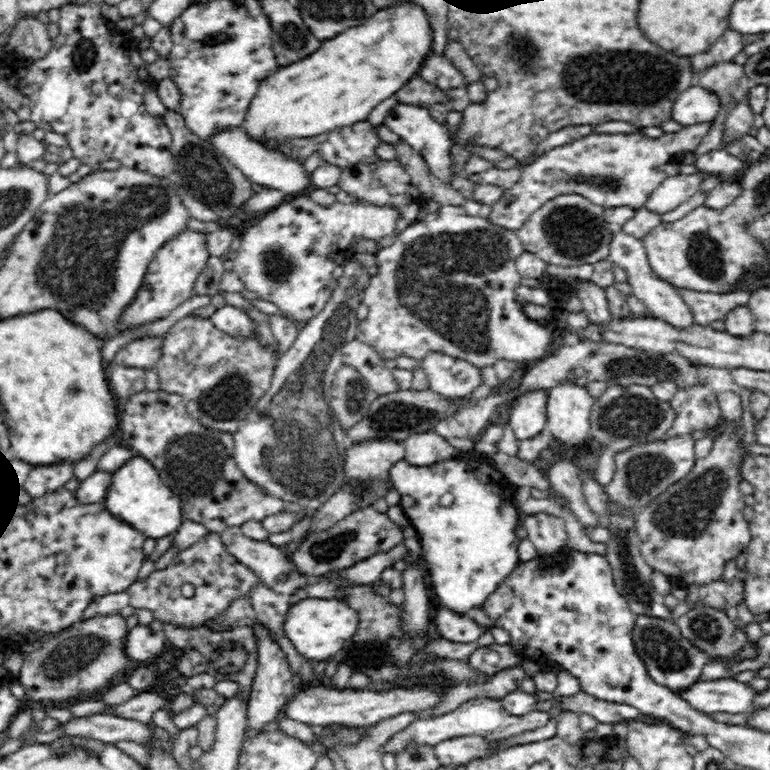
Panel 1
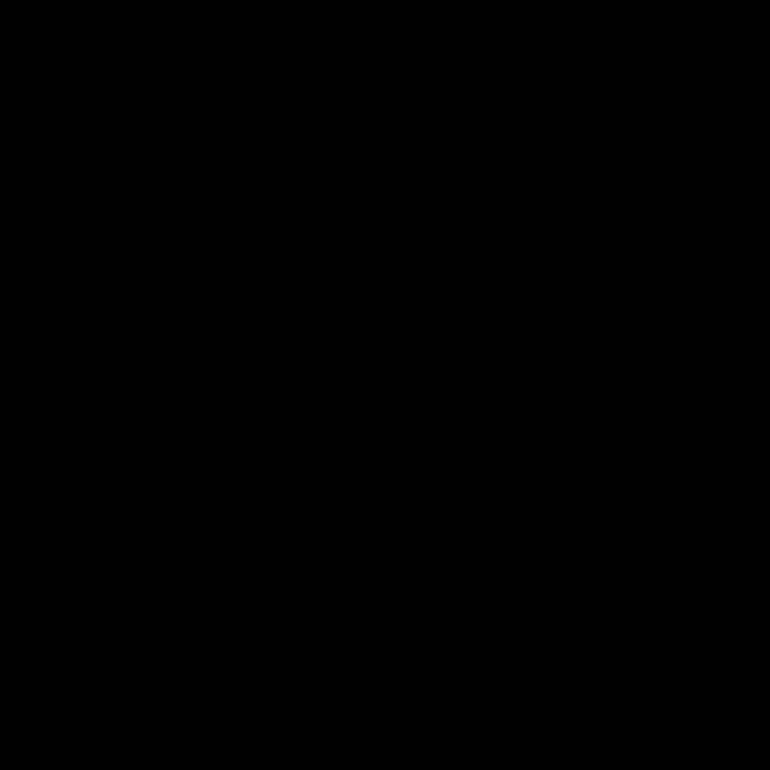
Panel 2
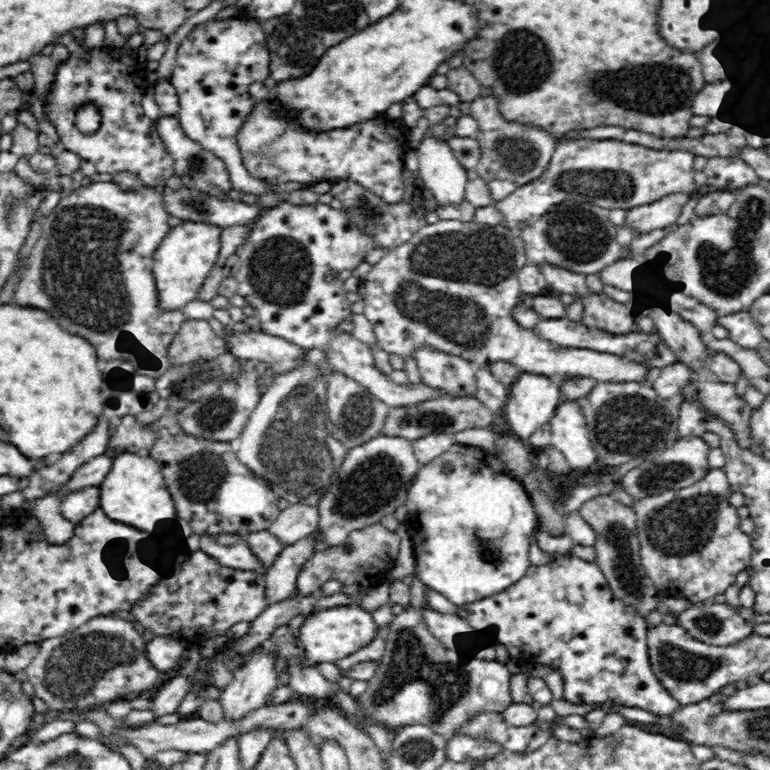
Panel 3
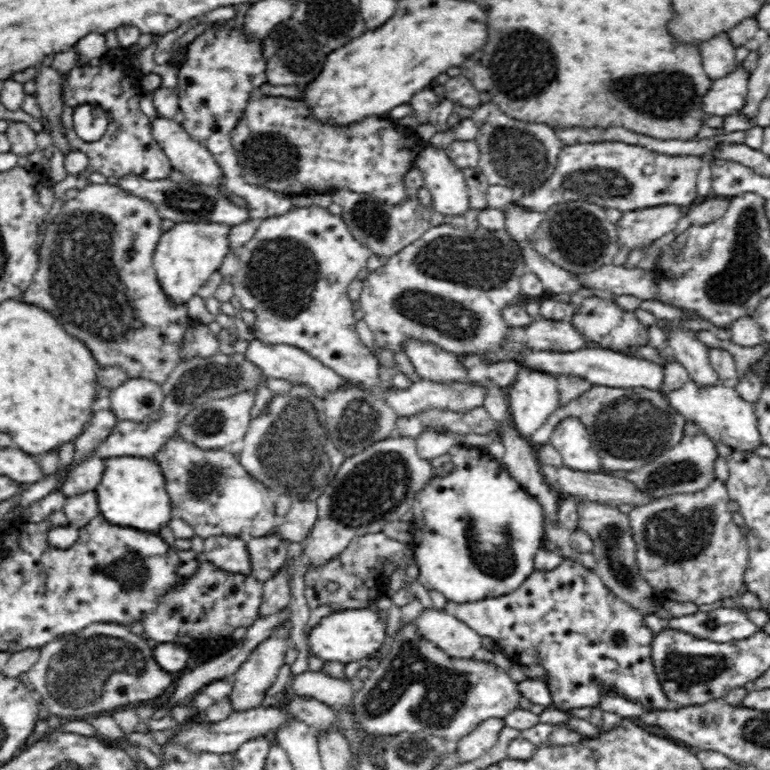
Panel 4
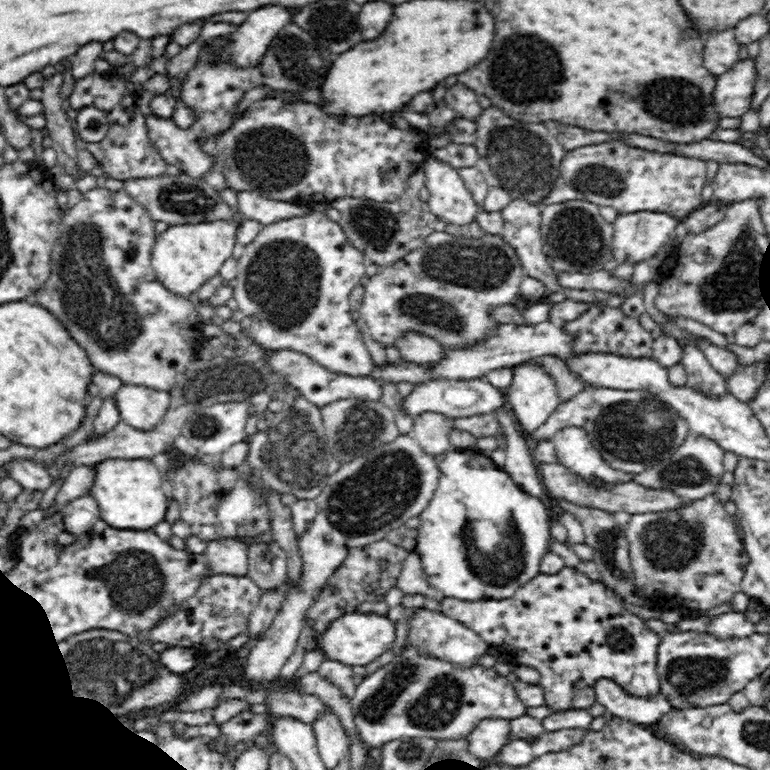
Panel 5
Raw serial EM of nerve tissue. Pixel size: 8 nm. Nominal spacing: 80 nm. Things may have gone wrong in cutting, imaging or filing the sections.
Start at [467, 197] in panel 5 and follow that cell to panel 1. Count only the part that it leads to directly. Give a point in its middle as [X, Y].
[416, 126]

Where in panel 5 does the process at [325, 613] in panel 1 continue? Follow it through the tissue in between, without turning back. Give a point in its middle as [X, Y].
[357, 638]

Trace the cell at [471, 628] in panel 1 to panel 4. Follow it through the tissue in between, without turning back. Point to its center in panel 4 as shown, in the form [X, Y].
[455, 639]

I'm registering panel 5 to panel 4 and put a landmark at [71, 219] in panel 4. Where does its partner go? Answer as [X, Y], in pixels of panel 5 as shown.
[71, 219]

